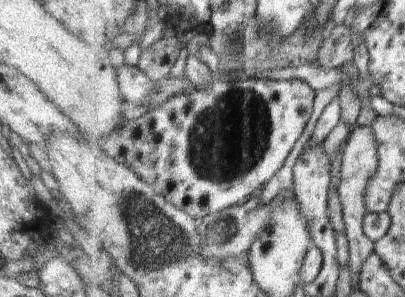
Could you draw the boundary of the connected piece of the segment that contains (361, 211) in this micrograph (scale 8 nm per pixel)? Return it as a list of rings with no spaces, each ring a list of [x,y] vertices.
[[[358,125],[353,129],[350,139],[346,142],[344,150],[340,186],[337,190],[342,203],[346,235],[350,240],[350,266],[352,273],[356,272],[359,276],[362,274],[362,268],[365,261],[376,252],[375,245],[369,236],[365,235],[363,230],[363,220],[367,216],[368,204],[366,201],[367,191],[371,181],[379,174],[380,154],[379,141],[372,125]]]

